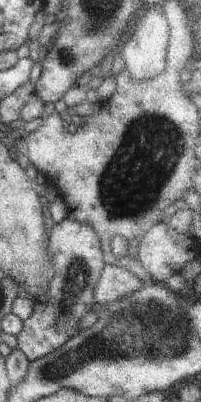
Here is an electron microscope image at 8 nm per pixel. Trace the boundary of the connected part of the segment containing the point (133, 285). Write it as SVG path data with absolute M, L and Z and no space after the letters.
M106 265L103 277L100 278L99 290L95 290L95 295L99 302L105 304L116 300L126 302L123 299L130 297L144 286L146 285L128 269L118 265Z

